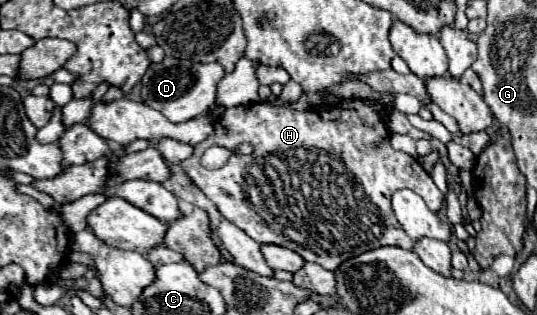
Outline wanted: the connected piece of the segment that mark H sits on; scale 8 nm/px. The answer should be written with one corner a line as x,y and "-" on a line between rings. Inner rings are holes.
380,93
380,99
342,99
330,107
318,107
310,111
294,111
288,107
274,107
268,103
246,103
226,109
214,121
214,133
194,147
194,155
182,161
182,169
192,183
216,203
218,211
244,229
258,243
274,243
296,251
304,261
318,263
328,271
368,249
384,245
408,245
402,227
398,225
390,197
398,189
412,189
422,195
428,208
438,212
442,207
442,193
422,169
422,165
404,151
396,151
390,145
390,129
386,125
386,111
394,105
392,93
-
240,143
250,143
254,151
250,155
234,155
-
212,147
226,147
232,157
222,169
210,171
200,163
202,153

